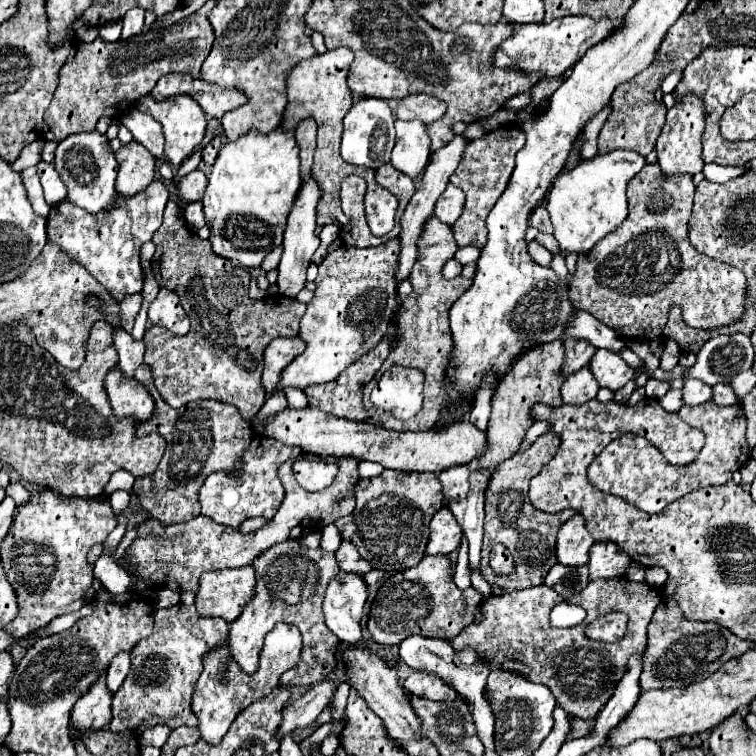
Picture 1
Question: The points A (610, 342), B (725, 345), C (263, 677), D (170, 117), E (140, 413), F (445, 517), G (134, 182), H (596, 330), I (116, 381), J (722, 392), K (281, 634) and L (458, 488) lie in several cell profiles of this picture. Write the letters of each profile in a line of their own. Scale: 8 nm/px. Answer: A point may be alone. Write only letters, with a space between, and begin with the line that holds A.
A H
B
C K
D
E I
F
G
J
L

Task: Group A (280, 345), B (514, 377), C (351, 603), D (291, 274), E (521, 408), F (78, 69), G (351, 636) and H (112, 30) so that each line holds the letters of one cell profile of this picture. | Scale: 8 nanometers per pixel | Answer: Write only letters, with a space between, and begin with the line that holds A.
A
B E
C G
D
F
H

